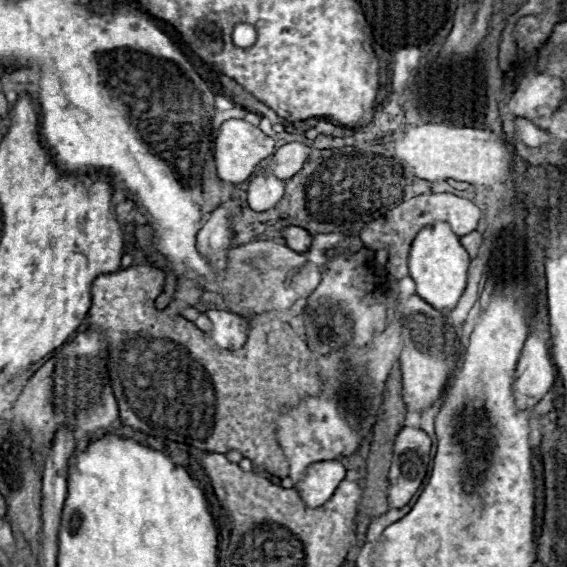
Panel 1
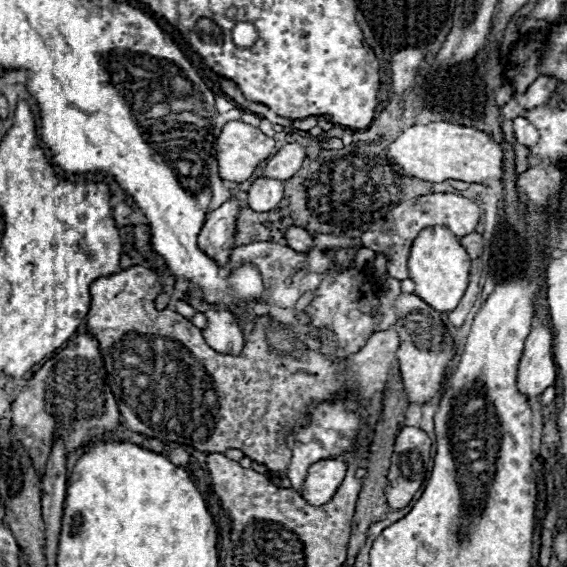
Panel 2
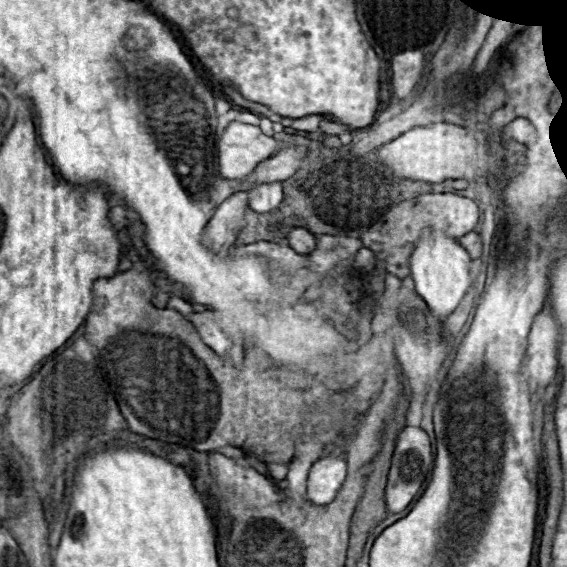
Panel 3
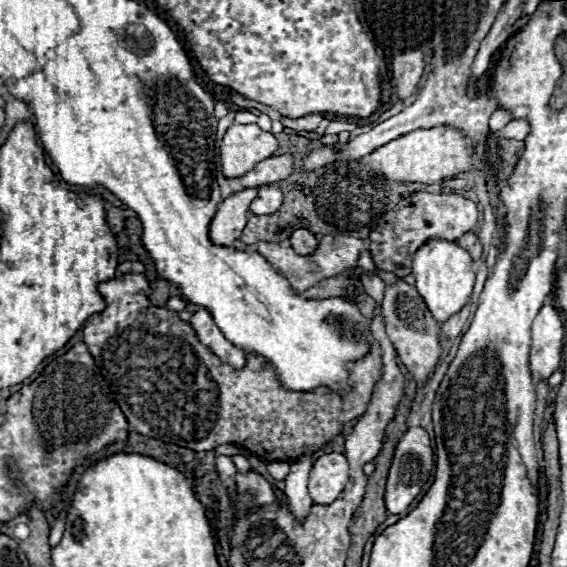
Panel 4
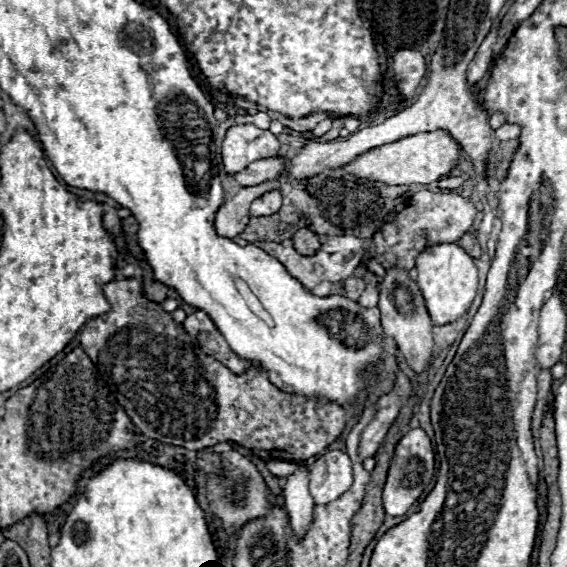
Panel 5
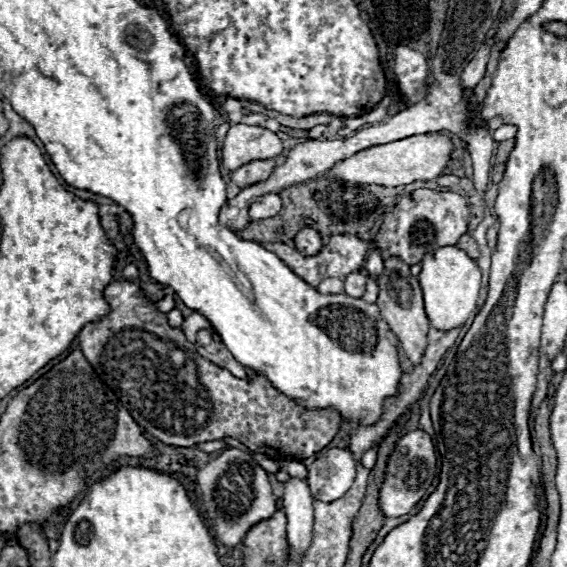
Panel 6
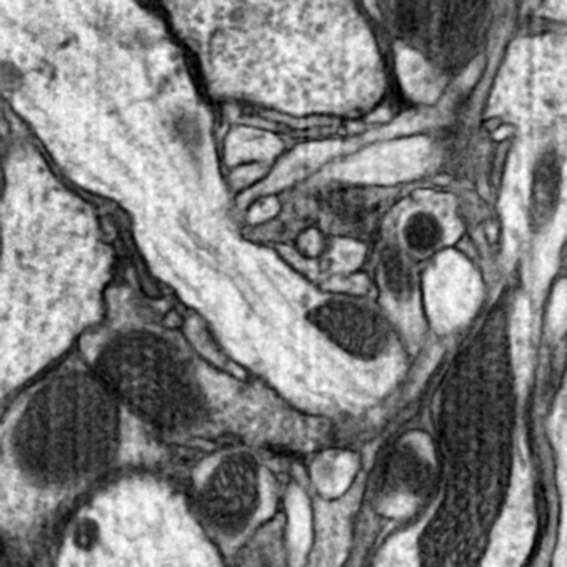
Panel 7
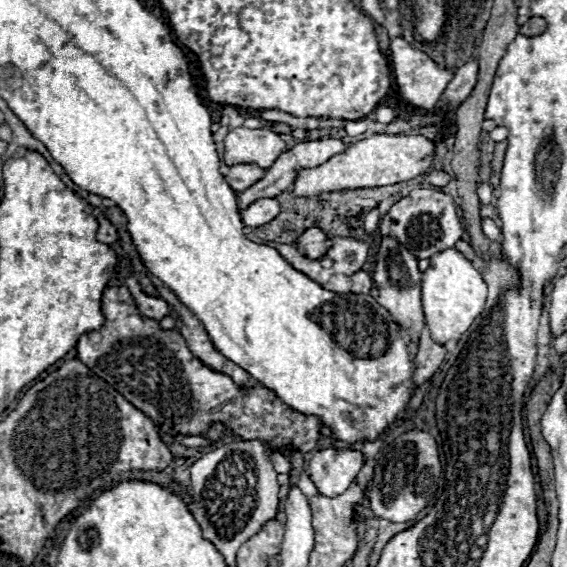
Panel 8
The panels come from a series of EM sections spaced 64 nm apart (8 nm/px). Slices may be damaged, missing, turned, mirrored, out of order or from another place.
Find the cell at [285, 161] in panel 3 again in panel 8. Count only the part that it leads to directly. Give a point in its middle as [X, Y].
[241, 178]

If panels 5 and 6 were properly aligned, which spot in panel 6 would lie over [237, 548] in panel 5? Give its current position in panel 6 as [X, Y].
[237, 548]

